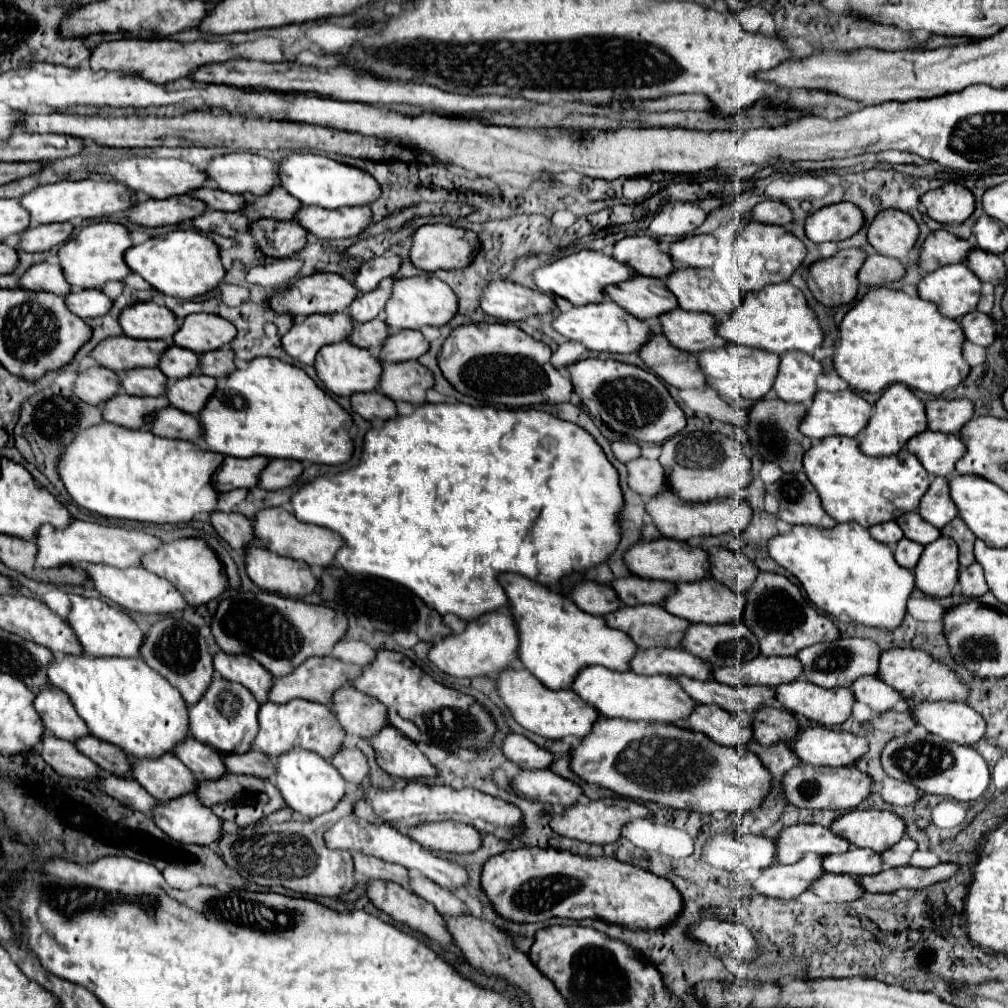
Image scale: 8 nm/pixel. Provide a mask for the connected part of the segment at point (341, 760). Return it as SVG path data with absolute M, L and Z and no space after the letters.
M340 748L334 758L332 764L336 766L336 770L344 776L346 782L352 784L362 784L368 778L368 762L366 756L358 750L358 748Z

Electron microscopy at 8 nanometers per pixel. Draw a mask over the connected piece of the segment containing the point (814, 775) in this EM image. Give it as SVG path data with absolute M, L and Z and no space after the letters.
M798 764L790 768L782 778L782 792L786 804L792 804L796 808L828 808L828 810L854 810L872 790L872 780L862 774L858 768L832 768L832 766L810 766L810 764Z

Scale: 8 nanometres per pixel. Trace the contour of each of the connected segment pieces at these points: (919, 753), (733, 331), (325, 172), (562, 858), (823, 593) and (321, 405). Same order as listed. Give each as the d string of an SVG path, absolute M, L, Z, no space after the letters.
M914 726L908 732L894 736L884 746L880 762L890 778L910 782L924 794L950 796L958 802L976 800L980 794L984 794L990 782L988 766L974 748L940 740L938 736L932 736L932 732L920 726Z
M790 282L768 284L762 290L748 292L736 312L732 312L726 320L718 320L716 334L728 342L762 348L774 354L788 350L802 350L812 354L814 348L822 344L822 330L818 326L816 314L808 308L804 294Z
M292 152L288 160L280 164L278 170L280 186L294 198L298 198L304 206L314 204L322 208L340 208L340 206L364 206L370 204L380 196L378 182L362 172L360 168L334 160L320 154L308 154L308 152Z
M538 846L506 850L488 860L482 872L482 888L496 912L514 922L542 922L554 916L600 918L630 930L654 930L668 926L682 910L680 892L666 878L616 858L588 858Z
M856 522L834 528L794 526L788 534L768 540L768 554L776 564L796 576L808 600L830 616L848 616L852 622L874 628L896 628L904 618L904 602L914 590L912 570L896 564L892 550L872 540Z
M254 358L244 370L218 380L198 420L204 450L224 456L292 458L312 464L344 464L352 456L352 418L302 368L278 358Z

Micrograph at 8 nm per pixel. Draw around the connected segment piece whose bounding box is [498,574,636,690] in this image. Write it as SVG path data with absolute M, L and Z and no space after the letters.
M520 574L498 576L500 586L508 596L508 612L518 630L518 660L550 690L570 688L574 676L592 664L606 666L610 670L628 670L628 656L636 650L632 640L624 632L610 628L602 616L592 616L566 596L552 592L550 588L532 582Z

